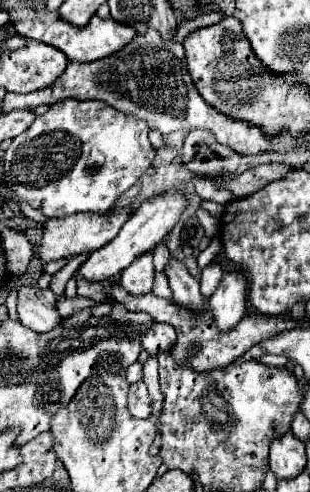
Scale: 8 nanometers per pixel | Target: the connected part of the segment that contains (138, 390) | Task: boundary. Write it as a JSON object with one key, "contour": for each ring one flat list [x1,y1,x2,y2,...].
{"contour":[[143,381,133,383,129,389,129,411,137,419,147,419,151,415,151,399]]}

